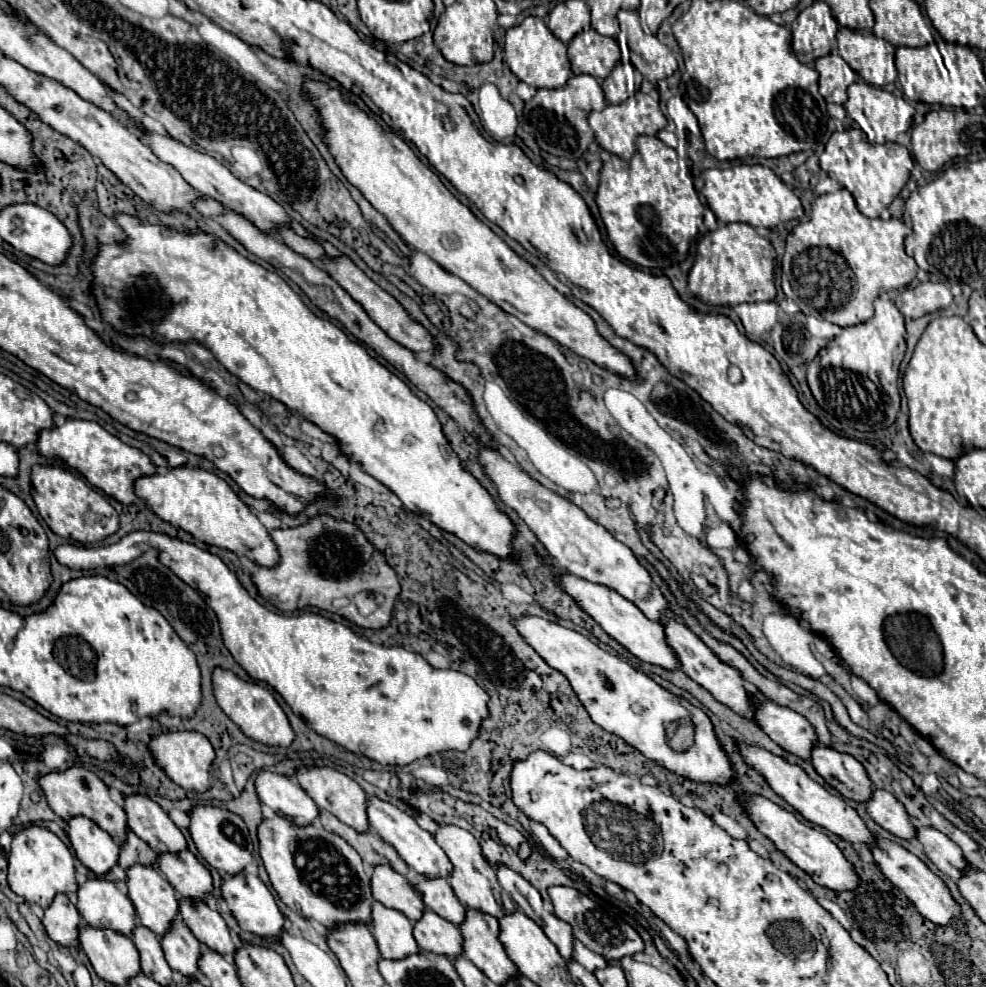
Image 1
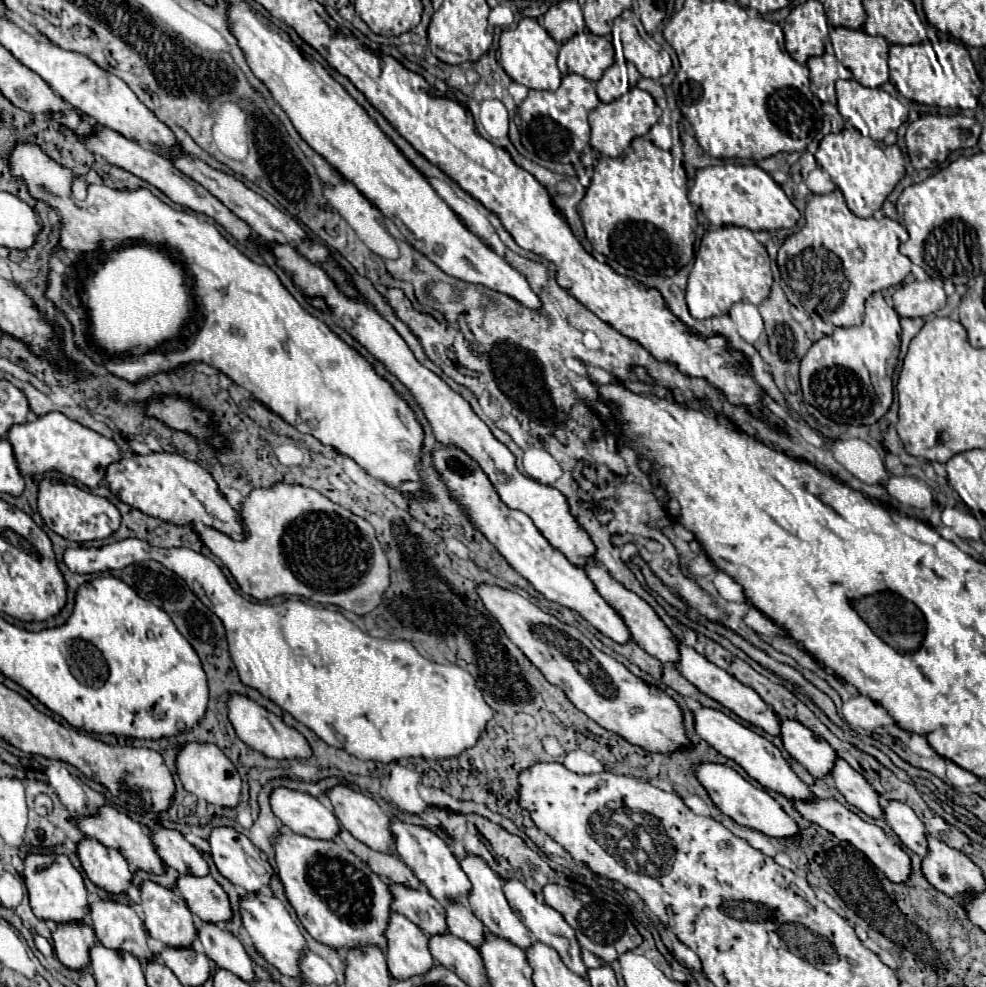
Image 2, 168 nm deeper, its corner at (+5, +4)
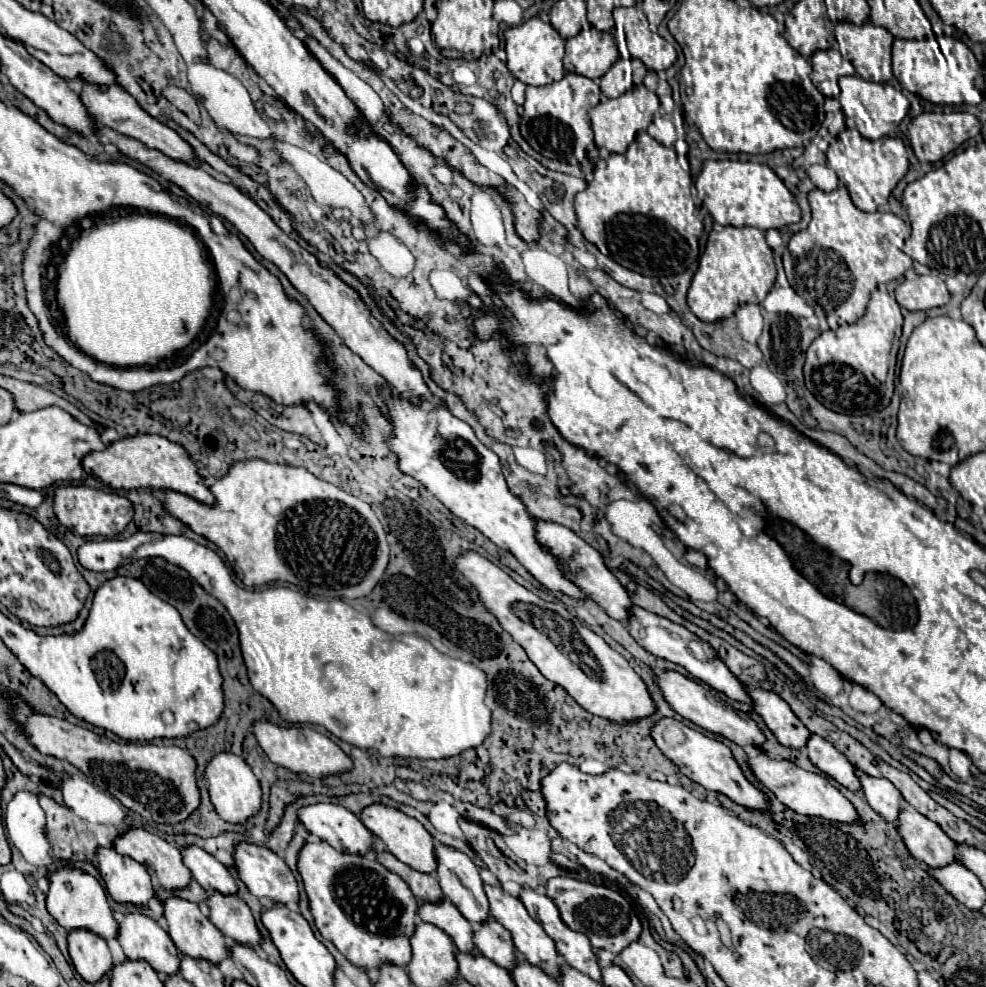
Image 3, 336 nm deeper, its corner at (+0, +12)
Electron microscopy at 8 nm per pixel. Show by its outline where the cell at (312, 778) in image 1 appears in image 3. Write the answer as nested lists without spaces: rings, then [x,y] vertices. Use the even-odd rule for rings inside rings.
[[[379,802],[369,804],[367,808],[363,808],[361,814],[359,814],[359,818],[365,824],[365,828],[369,832],[373,832],[395,858],[399,858],[401,862],[405,862],[413,870],[429,872],[429,874],[435,872],[435,854],[433,854],[435,840],[433,840],[433,836],[417,820],[409,818],[407,814],[403,814],[397,808],[391,808],[391,806],[379,804]]]

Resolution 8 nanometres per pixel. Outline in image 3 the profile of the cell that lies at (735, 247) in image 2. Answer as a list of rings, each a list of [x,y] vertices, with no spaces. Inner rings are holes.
[[[725,226],[723,230],[713,230],[707,238],[705,252],[699,258],[699,268],[687,294],[687,304],[699,320],[715,322],[731,316],[739,304],[761,304],[771,290],[775,276],[773,252],[765,242],[765,234],[749,226]]]

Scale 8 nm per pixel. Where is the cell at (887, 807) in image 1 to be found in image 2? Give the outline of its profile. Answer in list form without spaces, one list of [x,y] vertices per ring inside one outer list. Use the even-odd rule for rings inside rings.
[[[836,758],[834,768],[830,772],[834,786],[844,794],[846,802],[862,810],[872,818],[882,818],[882,806],[878,802],[878,792],[868,784],[868,780],[856,772],[846,760]]]

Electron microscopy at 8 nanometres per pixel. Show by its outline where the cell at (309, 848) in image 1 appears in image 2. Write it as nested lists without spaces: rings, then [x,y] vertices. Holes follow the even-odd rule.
[[[278,834],[274,850],[286,896],[314,940],[344,952],[362,946],[386,950],[384,932],[392,914],[390,888],[340,838],[328,842],[300,834]]]

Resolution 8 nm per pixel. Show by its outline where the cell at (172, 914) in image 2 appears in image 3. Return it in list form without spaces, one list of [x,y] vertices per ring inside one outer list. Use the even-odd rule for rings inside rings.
[[[171,896],[163,902],[163,914],[167,920],[167,932],[169,932],[171,940],[175,942],[179,952],[183,952],[185,956],[205,958],[205,960],[211,960],[213,964],[219,964],[229,954],[223,934],[209,922],[209,918],[203,914],[199,904],[183,900],[179,896]]]

